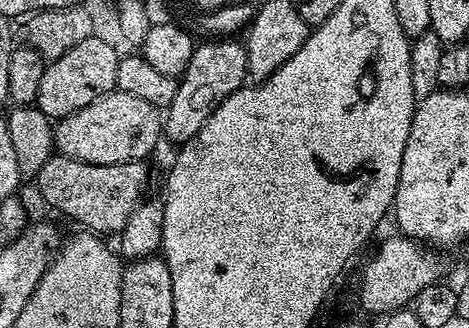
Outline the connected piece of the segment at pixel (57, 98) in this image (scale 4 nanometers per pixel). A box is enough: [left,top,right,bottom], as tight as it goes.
[34,34,121,122]

